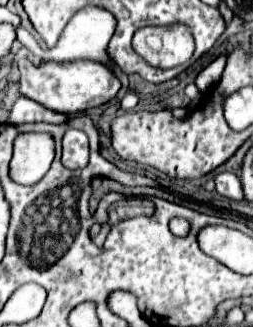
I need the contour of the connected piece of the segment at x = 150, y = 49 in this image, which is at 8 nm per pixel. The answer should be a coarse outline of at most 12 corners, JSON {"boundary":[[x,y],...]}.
{"boundary":[[185,25],[135,33],[133,49],[149,65],[171,69],[191,58]]}

